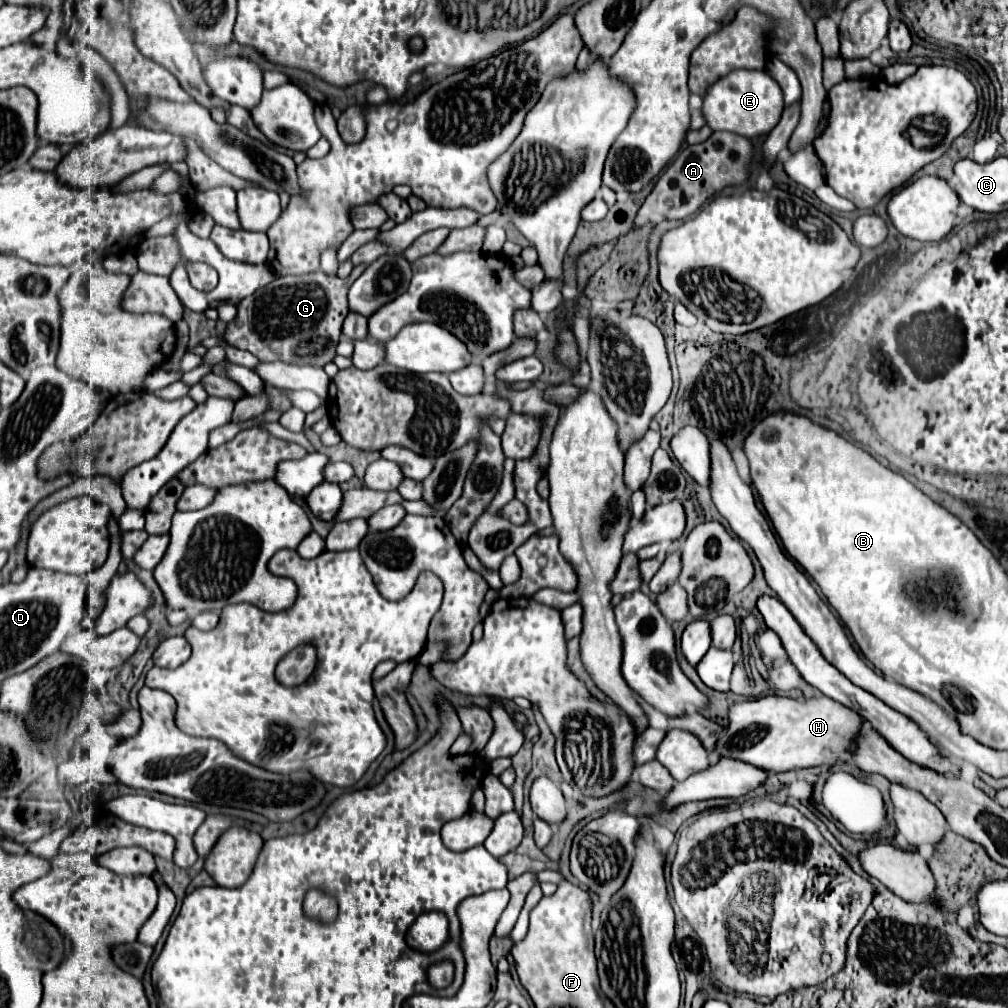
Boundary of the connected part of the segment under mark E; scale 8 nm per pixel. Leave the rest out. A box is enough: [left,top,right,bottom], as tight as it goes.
[703,70,785,138]

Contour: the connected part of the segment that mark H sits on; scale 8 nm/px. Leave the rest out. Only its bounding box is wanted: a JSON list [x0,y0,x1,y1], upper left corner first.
[715,696,867,772]

